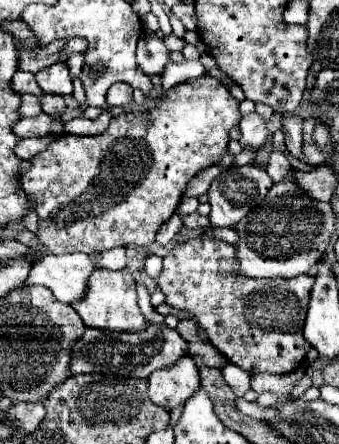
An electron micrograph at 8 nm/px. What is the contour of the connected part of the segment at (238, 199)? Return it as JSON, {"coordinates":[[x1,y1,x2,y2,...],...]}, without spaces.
{"coordinates":[[231,165,227,167,223,173,219,173,213,181,211,187,207,191,209,195,209,205,211,205,211,213,209,213,209,221,213,227,235,227,235,223,239,223,239,219,243,219,243,215,247,215,247,211,251,211,251,207,255,207,271,189,271,177,267,175,267,171,253,167,253,165]]}

